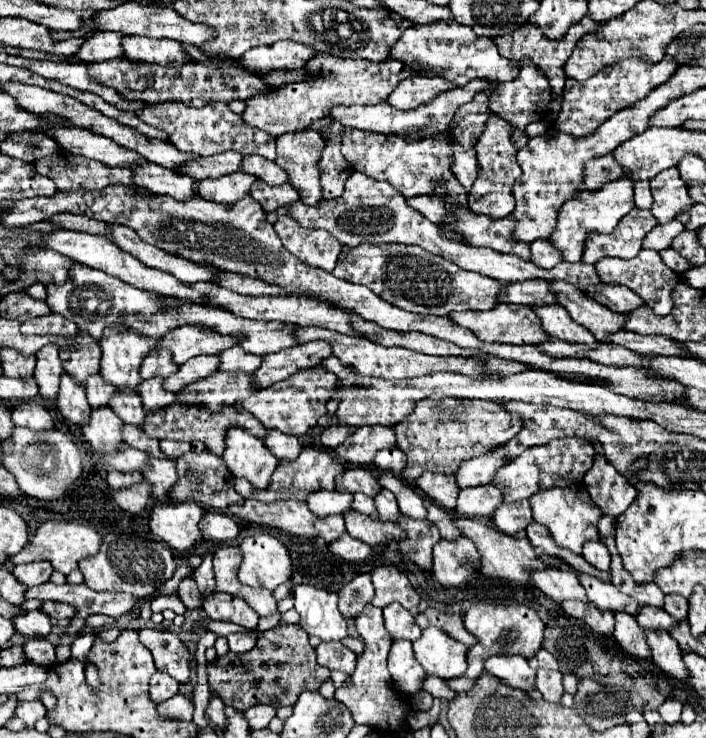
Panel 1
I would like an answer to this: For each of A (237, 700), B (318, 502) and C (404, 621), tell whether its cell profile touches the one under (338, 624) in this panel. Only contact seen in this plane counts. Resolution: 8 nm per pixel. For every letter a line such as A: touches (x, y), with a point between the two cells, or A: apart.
A: touches (303, 630)
B: apart
C: apart

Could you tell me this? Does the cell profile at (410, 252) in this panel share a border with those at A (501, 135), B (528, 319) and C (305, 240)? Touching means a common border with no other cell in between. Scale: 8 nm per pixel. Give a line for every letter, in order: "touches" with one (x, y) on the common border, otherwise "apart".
A: apart
B: touches (471, 309)
C: touches (337, 258)

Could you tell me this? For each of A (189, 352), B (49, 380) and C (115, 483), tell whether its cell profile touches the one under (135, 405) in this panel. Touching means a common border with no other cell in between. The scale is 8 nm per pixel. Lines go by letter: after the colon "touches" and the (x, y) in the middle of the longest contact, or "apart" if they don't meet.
A: apart
B: apart
C: apart

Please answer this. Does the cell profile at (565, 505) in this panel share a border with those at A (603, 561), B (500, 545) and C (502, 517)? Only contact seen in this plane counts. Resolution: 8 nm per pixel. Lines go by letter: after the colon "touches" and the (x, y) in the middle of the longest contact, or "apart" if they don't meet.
A: touches (585, 542)
B: apart
C: touches (531, 509)

